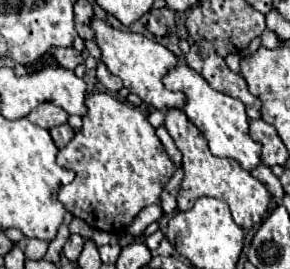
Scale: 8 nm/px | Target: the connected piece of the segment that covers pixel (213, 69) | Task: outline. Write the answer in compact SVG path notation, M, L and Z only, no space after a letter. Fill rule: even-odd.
M192 43L190 51L186 53L186 63L196 69L212 89L240 99L246 105L250 119L260 117L260 99L248 91L246 81L238 73L232 73L228 69L226 61L216 55L212 43Z

